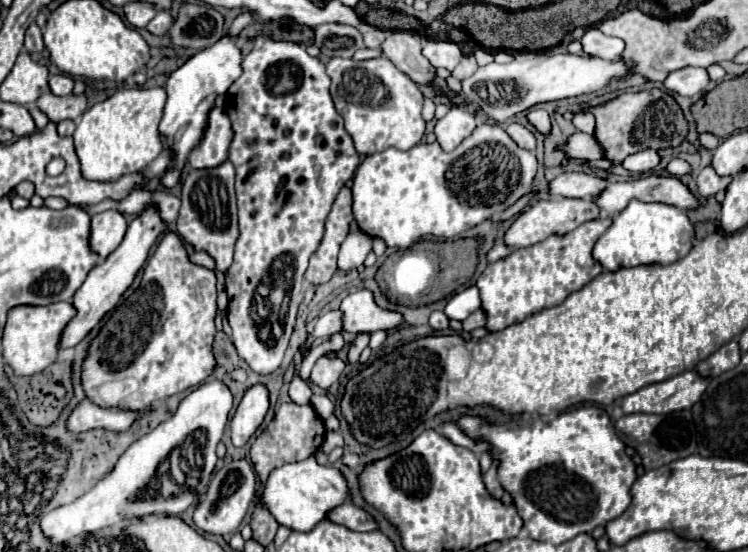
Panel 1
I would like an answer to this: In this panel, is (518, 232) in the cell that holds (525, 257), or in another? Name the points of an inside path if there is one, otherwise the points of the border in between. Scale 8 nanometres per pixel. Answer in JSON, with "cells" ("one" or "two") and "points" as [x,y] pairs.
{"cells":"two","points":[[513,249],[528,248],[528,246],[533,246],[538,242],[546,241],[546,238],[550,236],[565,236],[574,230]]}

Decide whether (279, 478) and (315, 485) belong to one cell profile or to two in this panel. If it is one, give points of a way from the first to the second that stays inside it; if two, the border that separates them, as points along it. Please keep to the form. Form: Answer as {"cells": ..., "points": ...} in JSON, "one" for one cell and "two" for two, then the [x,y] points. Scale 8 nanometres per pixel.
{"cells":"one","points":[[286,474]]}

